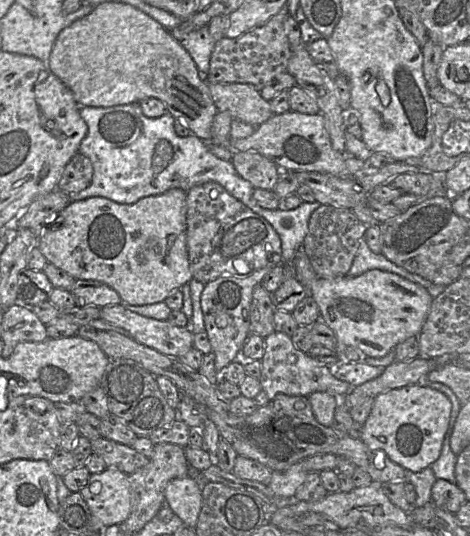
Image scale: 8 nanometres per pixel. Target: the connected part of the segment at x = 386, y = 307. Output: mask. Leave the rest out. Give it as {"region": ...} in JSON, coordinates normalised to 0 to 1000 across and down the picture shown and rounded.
{"region":[[[806,502],[783,504],[757,517],[674,519],[660,534],[657,550],[677,567],[681,595],[713,619],[719,632],[719,674],[700,683],[709,701],[730,679],[745,675],[734,664],[740,646],[757,647],[787,666],[815,666],[866,631],[889,627],[923,558],[898,532]]]}

